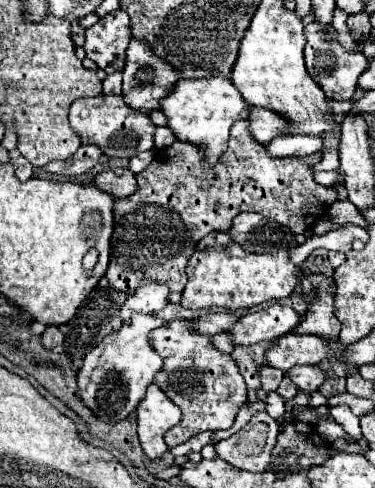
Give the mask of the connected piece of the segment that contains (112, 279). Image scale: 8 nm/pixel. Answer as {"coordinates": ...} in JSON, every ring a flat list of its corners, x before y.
{"coordinates":[[249,119,235,121,235,125,231,127,229,147,223,157,219,157,219,161,211,165,211,169,203,169,203,149,199,149,199,145,175,141,171,147,155,151,155,159,151,161,151,165,137,175,137,191,125,199,115,201,115,239,111,239,111,261,105,273,109,285,119,291,133,293,135,283,147,283,155,279,171,289,171,303,179,303,183,285,187,281,185,265,193,255,195,243,211,231,227,231,231,227,231,221,241,211,255,211,267,219,275,219,277,223,291,227,293,233,305,233,307,217,311,229,313,223,321,219,337,201,337,185,325,187,315,183,313,179,313,165,319,163,321,157,323,155,319,151,305,157,271,157,261,143,251,139]]}

